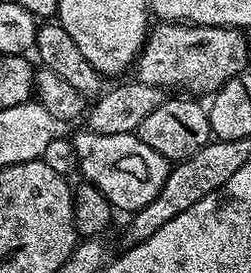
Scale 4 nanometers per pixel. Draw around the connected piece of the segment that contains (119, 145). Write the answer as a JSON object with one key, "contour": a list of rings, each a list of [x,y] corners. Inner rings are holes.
{"contour":[[[82,129],[74,139],[74,155],[82,170],[81,178],[91,183],[109,201],[111,208],[118,210],[119,207],[125,213],[144,209],[144,205],[160,193],[172,166],[171,160],[160,157],[156,149],[148,149],[134,133],[96,133]]]}

